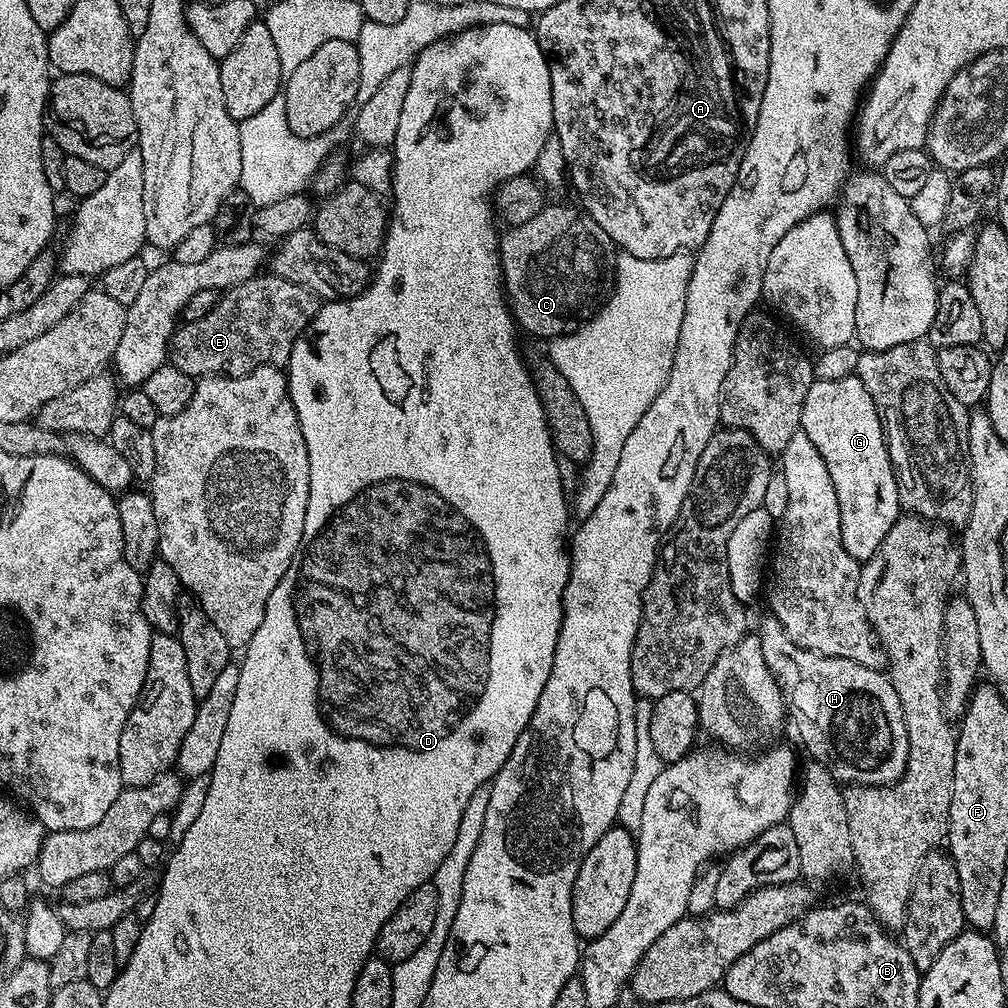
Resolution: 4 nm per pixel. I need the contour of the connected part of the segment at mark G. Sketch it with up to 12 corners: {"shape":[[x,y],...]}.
{"shape":[[815,379],[800,428],[861,562],[902,515],[874,398]]}

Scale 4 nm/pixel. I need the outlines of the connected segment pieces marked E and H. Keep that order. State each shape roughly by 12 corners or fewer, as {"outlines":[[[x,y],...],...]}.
{"outlines":[[[275,274],[179,325],[193,378],[287,365],[318,300]],[[776,616],[762,658],[807,755],[848,786],[908,765],[881,669],[798,646]]]}

